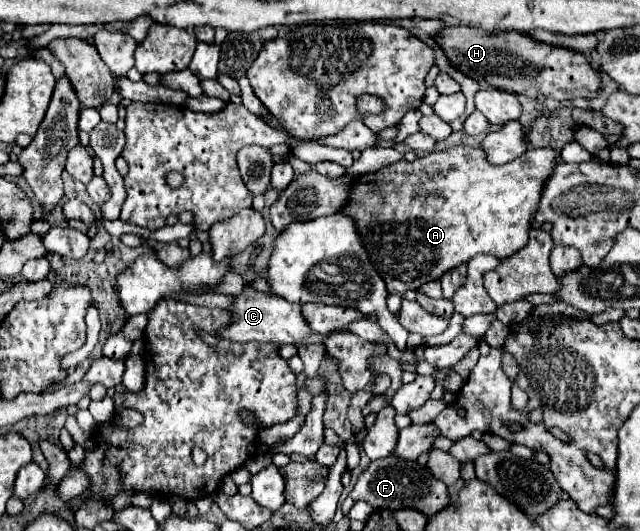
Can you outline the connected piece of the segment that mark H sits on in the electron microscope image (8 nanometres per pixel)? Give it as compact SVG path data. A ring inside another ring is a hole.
M446 27L442 29L436 37L438 45L442 47L442 51L446 53L448 61L452 67L456 67L458 71L462 71L464 75L468 75L470 79L474 79L480 89L504 89L516 95L528 95L528 97L550 97L556 101L568 101L568 99L576 99L576 97L594 97L600 89L600 73L588 63L586 55L566 49L566 47L554 47L542 41L532 39L528 33L486 33L482 29L474 29L474 27Z

